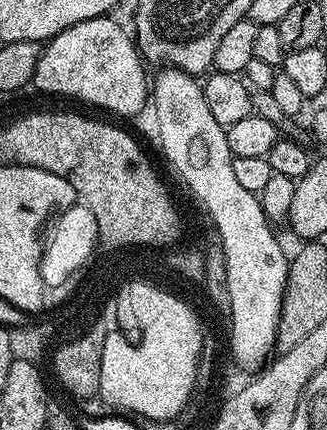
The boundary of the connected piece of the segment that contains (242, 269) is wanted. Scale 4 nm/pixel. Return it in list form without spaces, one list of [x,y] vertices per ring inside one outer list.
[[[162,68],[157,71],[158,79],[152,82],[152,110],[154,106],[154,114],[158,117],[158,138],[162,141],[162,150],[166,153],[166,158],[170,161],[170,166],[176,173],[182,177],[182,182],[202,201],[204,209],[210,213],[210,218],[214,221],[213,229],[216,231],[217,241],[222,241],[220,253],[224,256],[227,264],[227,284],[232,300],[231,314],[228,317],[228,330],[234,334],[234,349],[237,350],[238,358],[245,362],[248,367],[255,367],[261,371],[267,365],[268,359],[271,357],[270,349],[275,349],[278,341],[278,321],[282,318],[282,300],[286,295],[286,277],[290,272],[290,264],[288,254],[282,251],[282,246],[278,243],[278,238],[274,235],[275,227],[262,211],[262,204],[259,195],[248,192],[248,188],[240,188],[239,182],[236,180],[236,172],[232,169],[235,157],[230,151],[230,140],[228,137],[227,127],[216,124],[216,120],[212,116],[212,111],[208,108],[208,104],[204,100],[204,92],[202,91],[202,82],[193,74],[185,74],[183,70],[175,70],[173,68]]]

